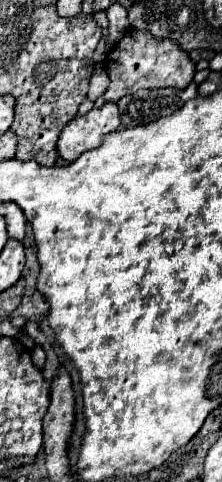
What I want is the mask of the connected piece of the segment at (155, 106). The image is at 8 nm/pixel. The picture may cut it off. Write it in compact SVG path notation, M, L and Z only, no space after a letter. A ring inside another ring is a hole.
M190 82L188 88L164 88L164 90L138 90L120 98L118 110L124 128L132 128L138 124L156 122L162 116L168 116L182 108L188 100L196 96L196 84Z

